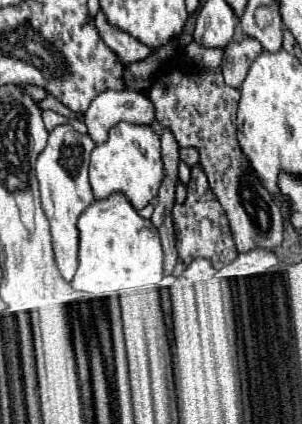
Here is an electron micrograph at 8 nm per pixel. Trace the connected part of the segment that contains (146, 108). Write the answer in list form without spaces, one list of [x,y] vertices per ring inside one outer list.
[[[104,90],[92,100],[90,108],[84,112],[88,136],[96,144],[104,144],[108,140],[108,130],[118,122],[148,124],[156,126],[158,132],[162,130],[156,124],[154,104],[150,102],[150,98],[134,90]]]

